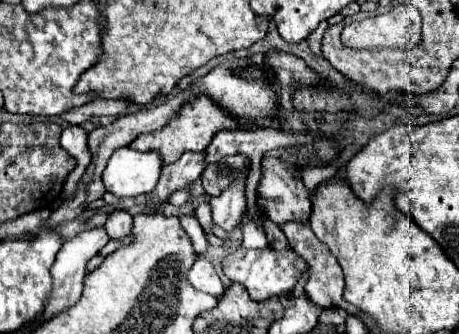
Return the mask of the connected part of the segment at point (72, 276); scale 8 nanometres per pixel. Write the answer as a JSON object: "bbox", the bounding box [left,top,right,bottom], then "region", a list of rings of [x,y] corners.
{"bbox":[44,226,110,318],"region":[[[96,226],[92,230],[86,230],[78,236],[74,236],[72,240],[64,242],[60,252],[56,254],[56,262],[52,266],[52,278],[54,278],[54,288],[50,292],[50,298],[46,302],[46,310],[44,310],[44,318],[52,318],[54,314],[74,306],[80,296],[82,296],[82,286],[84,286],[84,278],[86,278],[86,264],[92,256],[96,256],[106,244],[108,244],[110,236],[106,232],[104,226]]]}

